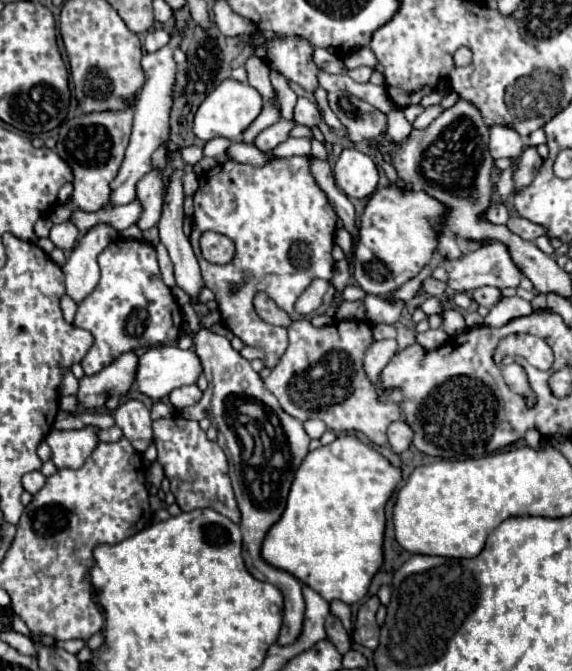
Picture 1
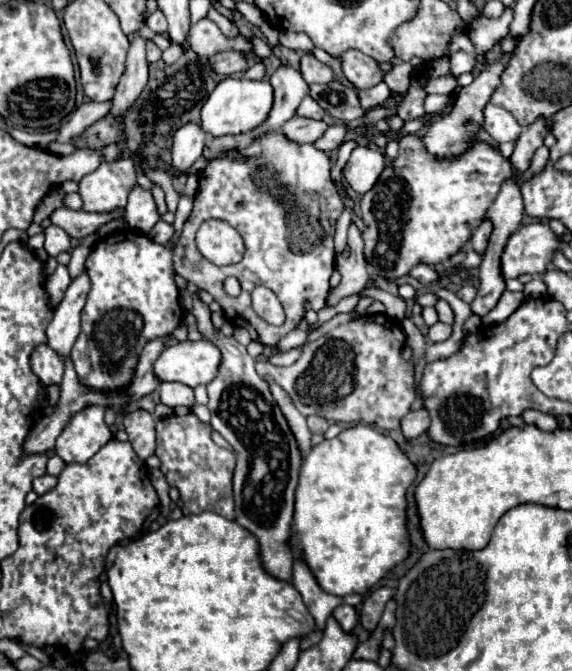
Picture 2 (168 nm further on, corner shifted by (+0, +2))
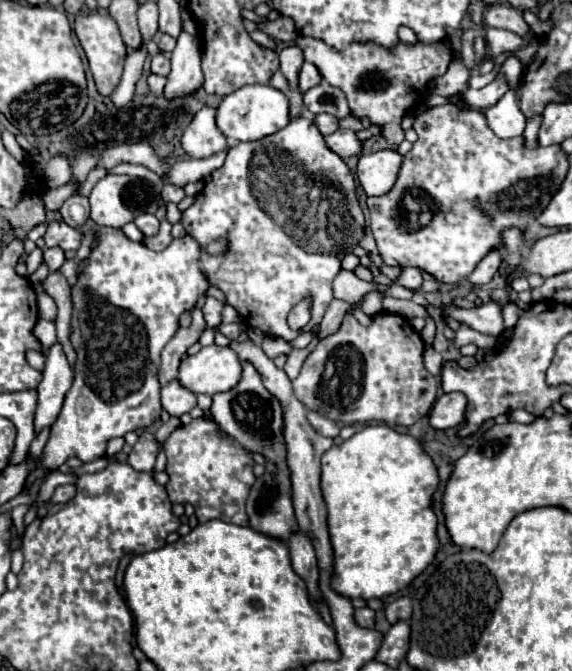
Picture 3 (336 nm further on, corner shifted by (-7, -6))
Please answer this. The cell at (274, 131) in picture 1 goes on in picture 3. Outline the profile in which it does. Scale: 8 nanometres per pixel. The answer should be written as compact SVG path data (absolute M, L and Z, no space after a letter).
M340 128L334 134L324 136L324 140L326 140L326 146L342 158L360 154L360 148L362 148L362 142L356 138L356 132L352 132L352 130L342 130Z

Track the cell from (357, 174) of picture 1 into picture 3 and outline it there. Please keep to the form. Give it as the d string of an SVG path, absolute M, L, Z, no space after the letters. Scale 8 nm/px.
M380 150L362 154L358 158L356 176L366 192L366 196L382 196L386 194L398 174L398 168L402 164L402 156L394 150Z

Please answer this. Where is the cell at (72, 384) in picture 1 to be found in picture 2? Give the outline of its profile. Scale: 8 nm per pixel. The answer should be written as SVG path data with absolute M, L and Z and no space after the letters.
M39 344L39 348L31 352L31 370L43 384L59 384L63 378L63 356L47 344Z

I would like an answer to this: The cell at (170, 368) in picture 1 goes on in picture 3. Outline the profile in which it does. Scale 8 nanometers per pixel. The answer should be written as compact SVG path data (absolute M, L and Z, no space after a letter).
M216 344L202 348L198 354L194 356L186 356L180 362L178 368L178 382L188 388L194 394L218 394L218 392L226 392L230 388L234 388L234 384L238 384L242 374L242 364L238 360L238 354L232 348L220 348Z

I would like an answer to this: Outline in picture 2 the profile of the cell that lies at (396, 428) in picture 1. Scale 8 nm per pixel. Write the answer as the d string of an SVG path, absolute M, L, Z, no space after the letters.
M425 408L419 410L411 410L403 420L401 420L401 430L405 434L405 438L417 438L421 436L431 424L431 416L427 416Z

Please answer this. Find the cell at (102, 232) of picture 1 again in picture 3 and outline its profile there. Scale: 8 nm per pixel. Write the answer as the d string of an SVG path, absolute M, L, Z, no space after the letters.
M56 342L46 352L42 382L36 388L38 390L38 406L36 406L36 418L34 418L36 432L40 432L44 426L54 424L54 420L58 418L58 412L62 410L66 392L72 386L72 380L74 380L74 374L68 366L62 344Z

